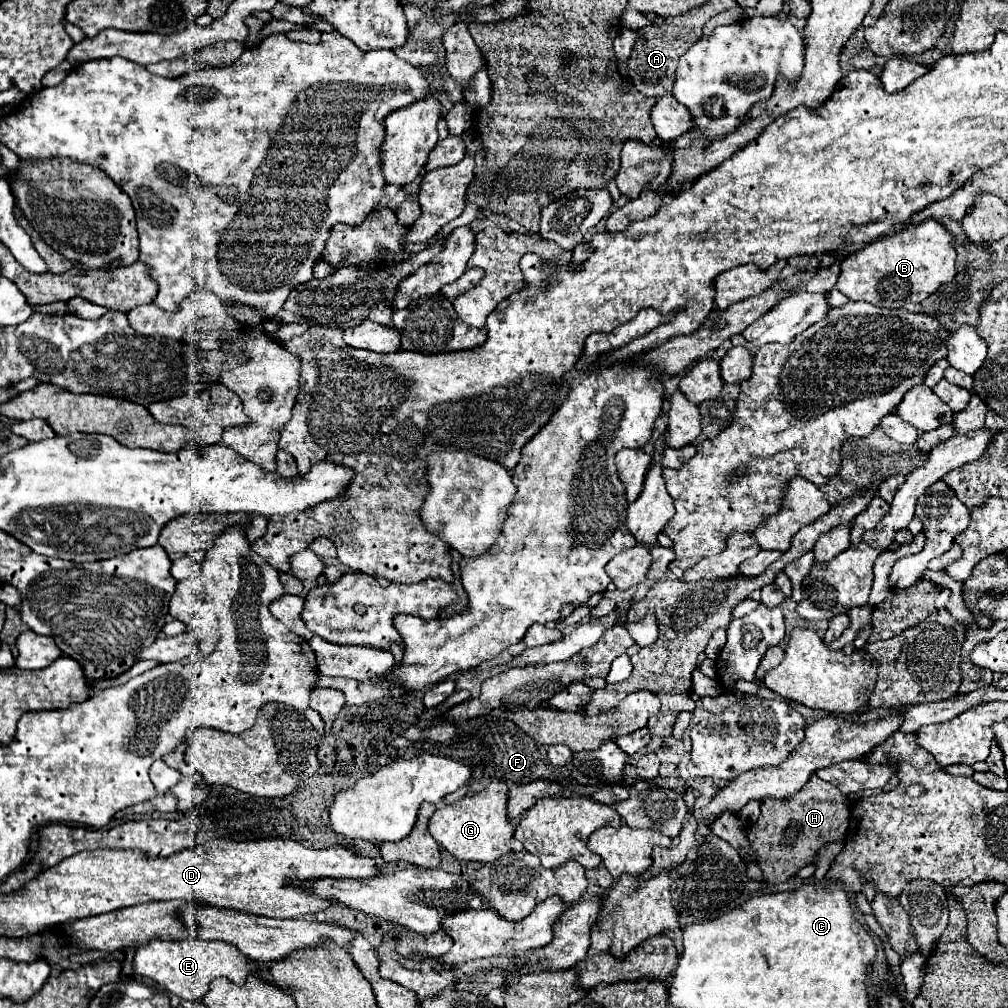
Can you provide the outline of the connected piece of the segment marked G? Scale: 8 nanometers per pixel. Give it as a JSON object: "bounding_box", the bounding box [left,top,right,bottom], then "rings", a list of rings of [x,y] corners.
{"bounding_box":[429,783,513,863],"rings":[[[491,783],[481,793],[465,795],[457,803],[439,807],[429,819],[429,831],[433,839],[439,845],[443,845],[453,857],[461,861],[493,863],[509,851],[507,841],[513,837],[513,827],[507,821],[505,803],[507,803],[507,787]]]}

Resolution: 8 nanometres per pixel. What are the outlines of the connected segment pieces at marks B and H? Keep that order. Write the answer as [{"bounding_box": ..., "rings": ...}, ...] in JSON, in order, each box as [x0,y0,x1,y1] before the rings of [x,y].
[{"bounding_box":[837,219,957,309],"rings":[[[927,219],[925,223],[917,223],[917,227],[905,227],[905,231],[881,237],[863,251],[845,257],[841,261],[837,289],[851,301],[867,301],[877,307],[895,309],[917,305],[943,283],[953,281],[957,275],[955,259],[957,251],[953,247],[953,235],[943,223],[937,223],[937,219]]]},{"bounding_box":[745,773,849,885],"rings":[[[815,773],[809,777],[809,783],[797,791],[799,795],[793,795],[793,799],[765,799],[761,805],[759,819],[747,827],[745,835],[749,839],[749,845],[753,847],[753,853],[759,859],[759,867],[763,871],[761,885],[777,885],[781,881],[787,881],[789,877],[797,875],[799,869],[803,869],[807,863],[811,863],[817,855],[817,851],[829,843],[829,841],[843,841],[847,827],[849,827],[849,801],[837,787],[831,783],[825,783]]]}]

